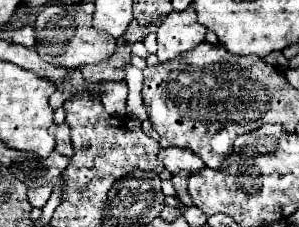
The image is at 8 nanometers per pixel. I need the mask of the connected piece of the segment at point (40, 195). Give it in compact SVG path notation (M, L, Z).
M43 185L43 187L35 187L35 189L29 189L27 191L27 197L29 197L29 203L37 209L43 209L43 205L47 203L49 195L53 191L53 185Z

